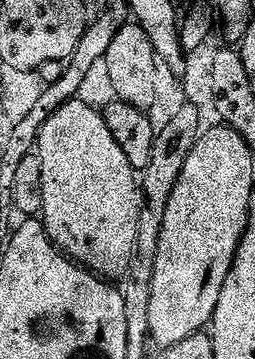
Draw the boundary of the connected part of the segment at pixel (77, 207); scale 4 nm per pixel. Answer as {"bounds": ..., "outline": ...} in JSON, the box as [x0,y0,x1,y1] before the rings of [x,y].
{"bounds":[36,98,140,282],"outline":[[[75,98],[67,101],[62,108],[55,111],[43,125],[37,138],[36,154],[42,163],[42,211],[40,219],[46,226],[46,234],[55,248],[64,256],[69,256],[75,264],[82,265],[87,272],[93,272],[99,278],[105,278],[110,282],[121,281],[123,274],[131,261],[132,250],[136,241],[136,230],[138,229],[138,210],[140,207],[140,188],[136,183],[136,170],[128,162],[128,157],[124,155],[124,150],[116,146],[116,138],[112,138],[112,130],[108,130],[105,115],[94,108],[89,108],[82,101],[82,98]]]}

